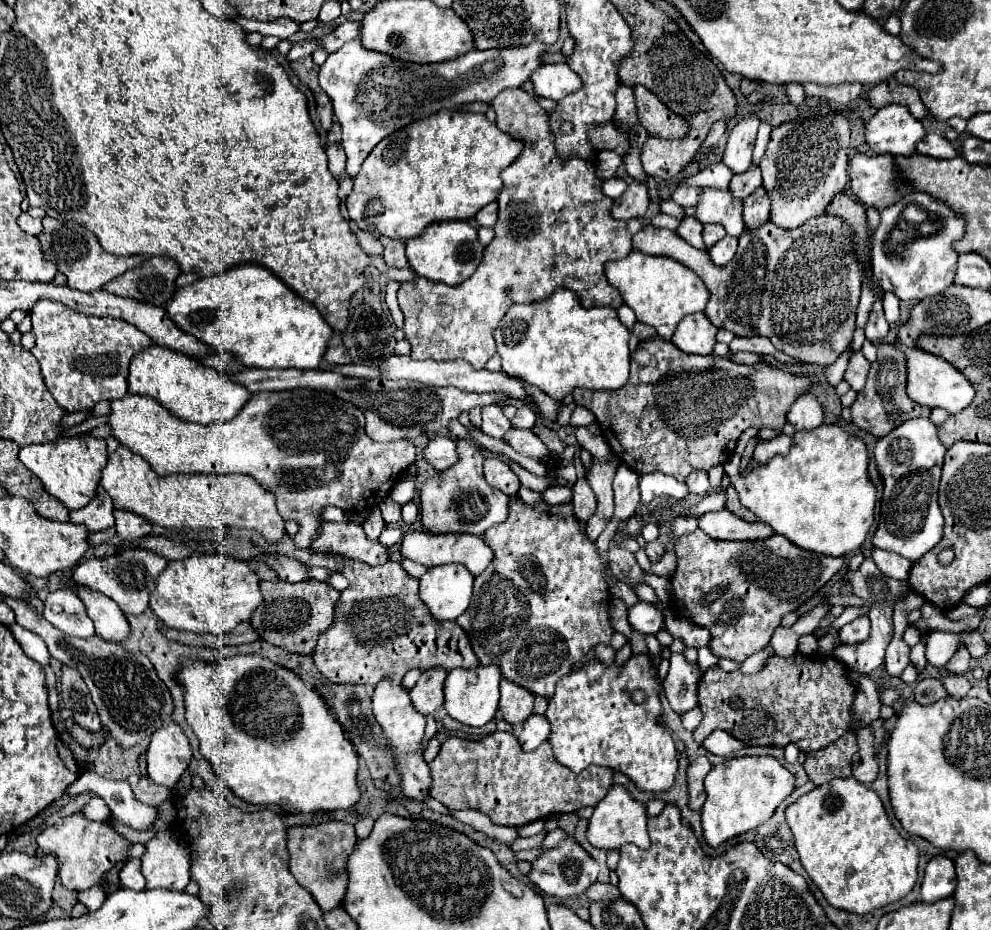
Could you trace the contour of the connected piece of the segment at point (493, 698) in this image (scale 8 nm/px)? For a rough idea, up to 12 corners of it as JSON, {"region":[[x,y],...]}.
{"region":[[453,668],[447,714],[469,726],[497,712],[501,668]]}

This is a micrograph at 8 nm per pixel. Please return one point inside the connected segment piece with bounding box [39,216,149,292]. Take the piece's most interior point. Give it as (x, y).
(77, 253)

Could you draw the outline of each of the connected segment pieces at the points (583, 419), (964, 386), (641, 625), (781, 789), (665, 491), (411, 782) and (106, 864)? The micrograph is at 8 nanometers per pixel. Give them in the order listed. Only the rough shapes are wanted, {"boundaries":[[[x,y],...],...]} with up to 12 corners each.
{"boundaries":[[[577,406],[569,418],[569,426],[589,426],[595,416]],[[925,350],[907,354],[907,394],[957,414],[975,388],[957,368]],[[649,602],[629,608],[629,624],[641,634],[663,628],[663,612]],[[741,756],[705,776],[715,848],[755,830],[793,792],[773,756]],[[661,472],[639,476],[639,504],[657,496],[681,500],[689,494],[683,482]],[[383,678],[373,716],[407,798],[423,800],[425,716],[409,690]],[[79,812],[45,828],[37,844],[57,858],[63,886],[101,884],[131,842]]]}

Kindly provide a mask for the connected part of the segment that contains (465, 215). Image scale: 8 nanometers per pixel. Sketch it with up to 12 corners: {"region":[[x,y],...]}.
{"region":[[441,110],[389,134],[347,198],[409,240],[495,202],[525,144]]}

